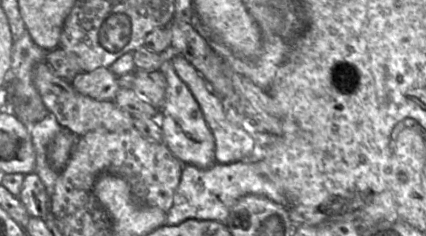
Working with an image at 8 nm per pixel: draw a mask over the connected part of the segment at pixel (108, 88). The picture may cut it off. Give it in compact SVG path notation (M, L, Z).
M109 68L81 72L71 82L79 93L99 101L114 101L120 86L118 78Z

